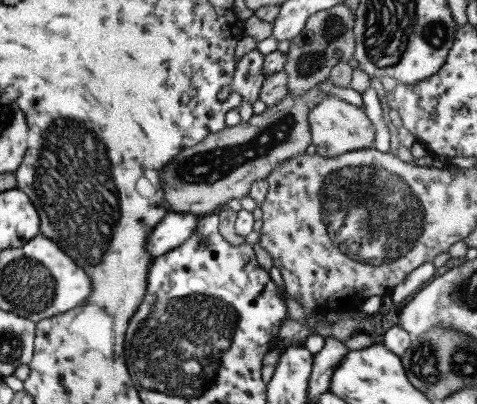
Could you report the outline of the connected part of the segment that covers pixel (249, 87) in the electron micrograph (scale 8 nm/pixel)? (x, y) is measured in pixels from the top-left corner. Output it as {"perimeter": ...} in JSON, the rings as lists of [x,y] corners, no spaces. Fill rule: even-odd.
{"perimeter":[[[255,49],[236,62],[232,86],[233,90],[242,96],[242,101],[254,104],[259,99],[265,79],[262,72],[264,60],[265,56]]]}

